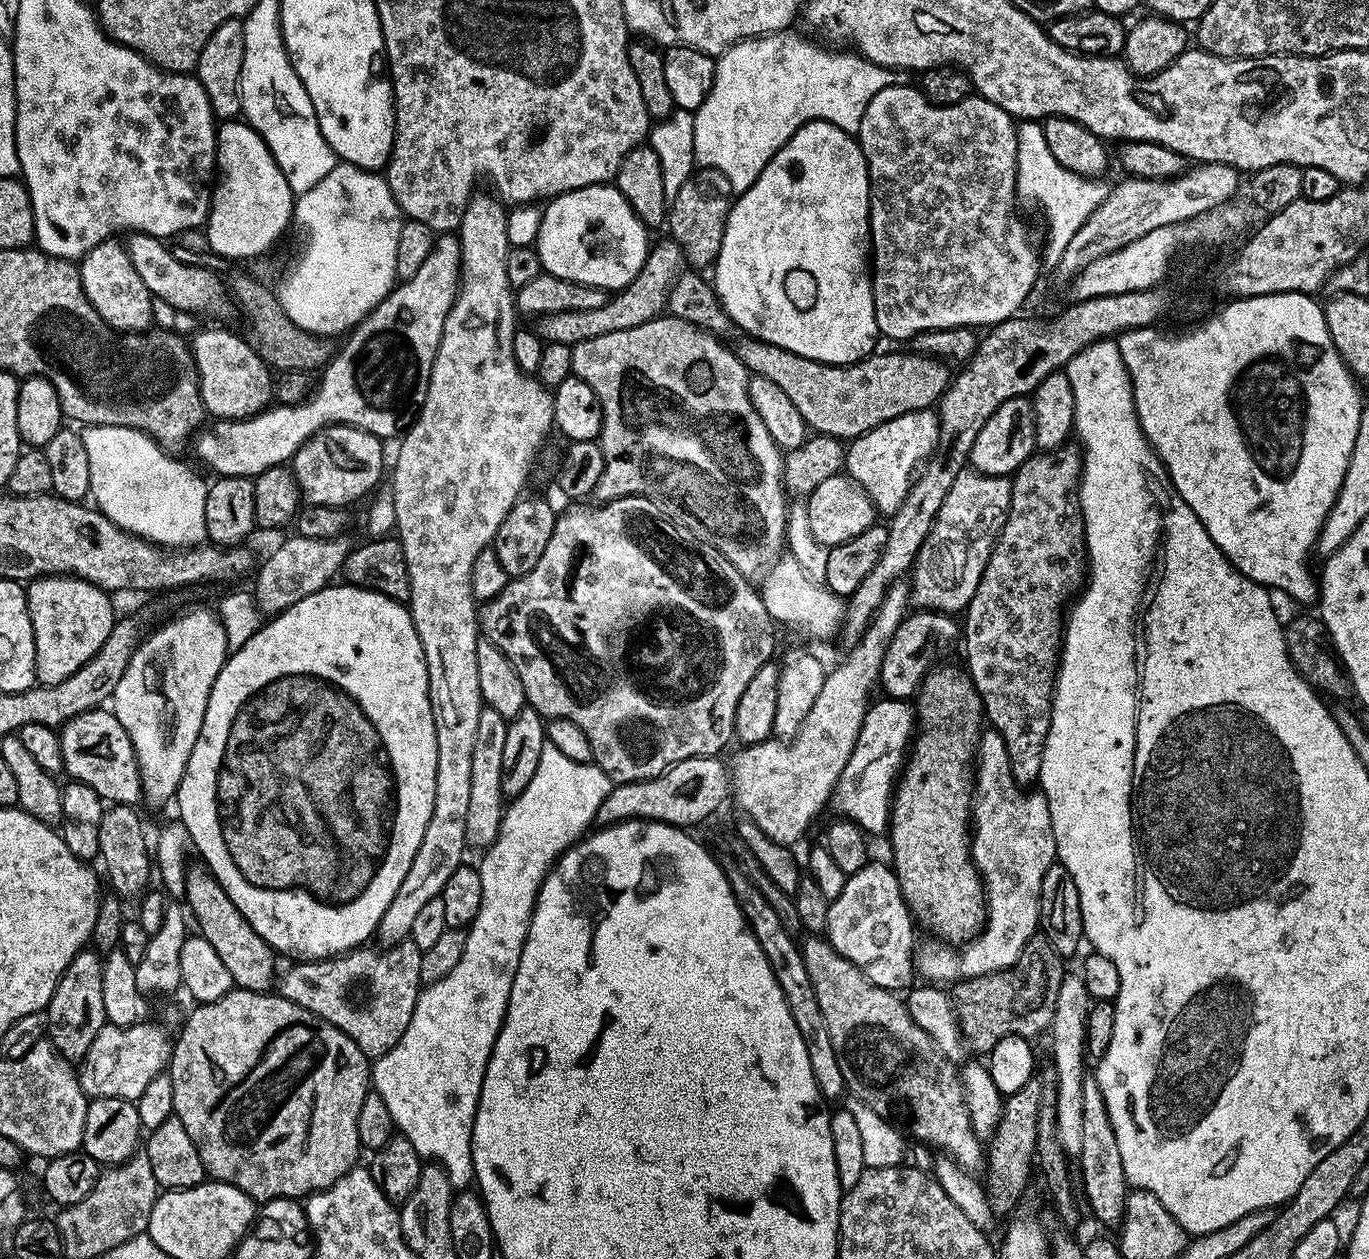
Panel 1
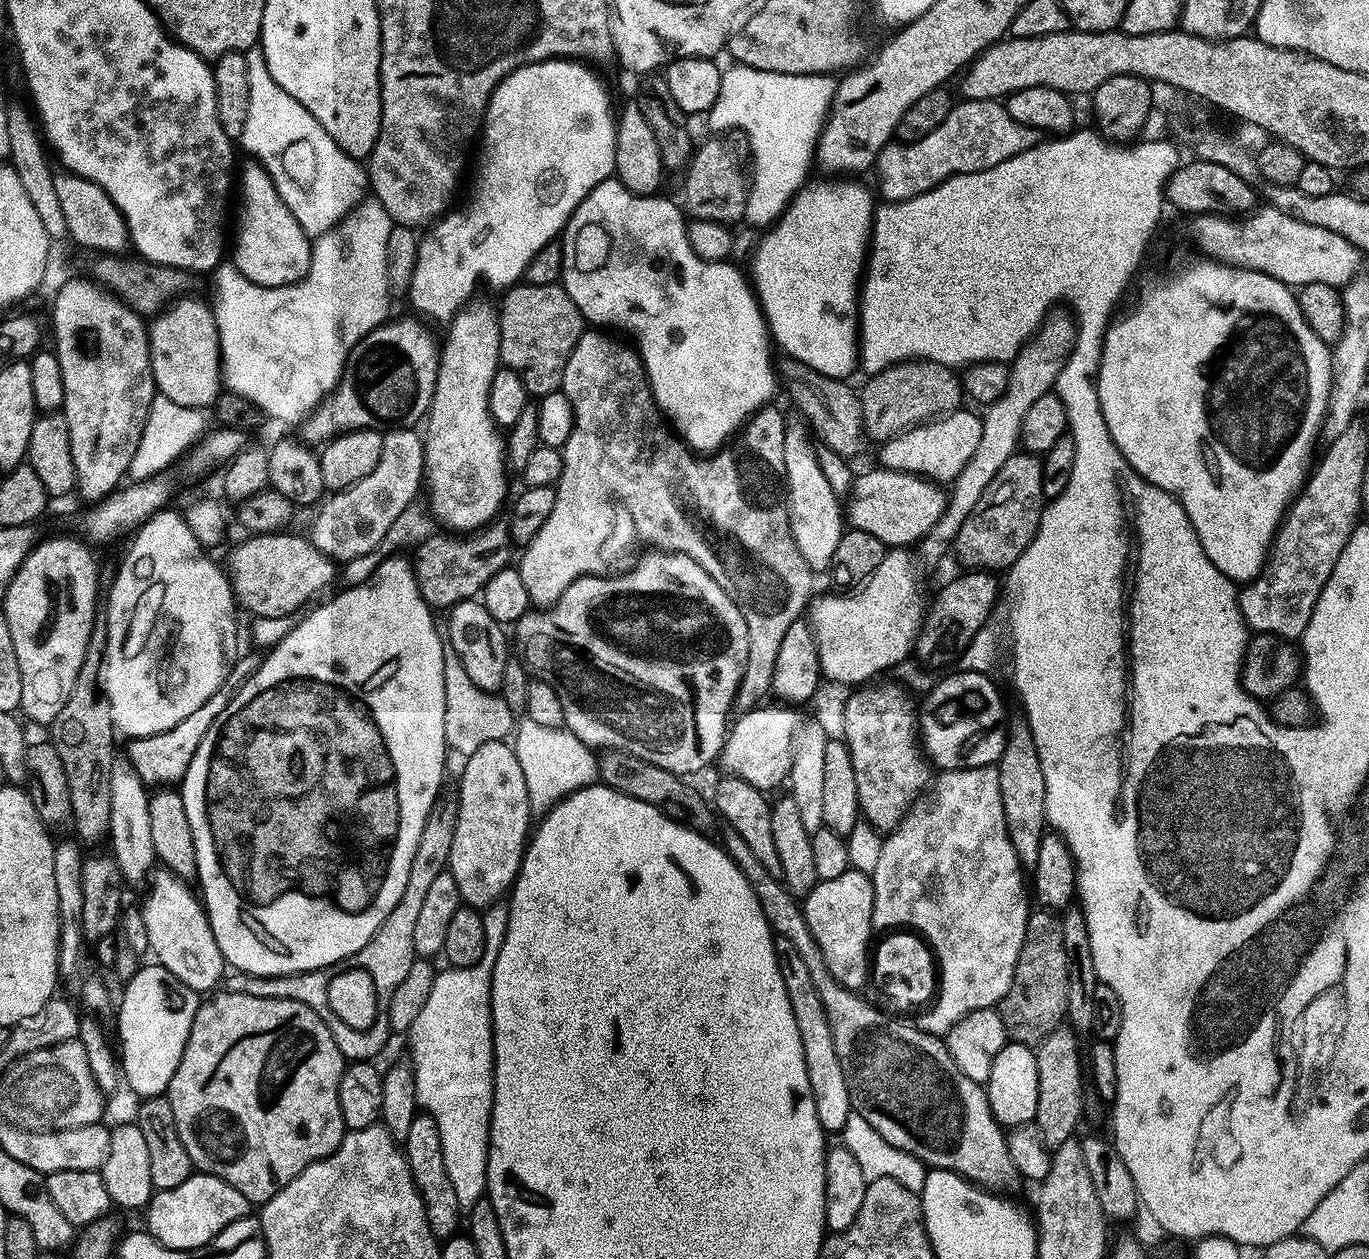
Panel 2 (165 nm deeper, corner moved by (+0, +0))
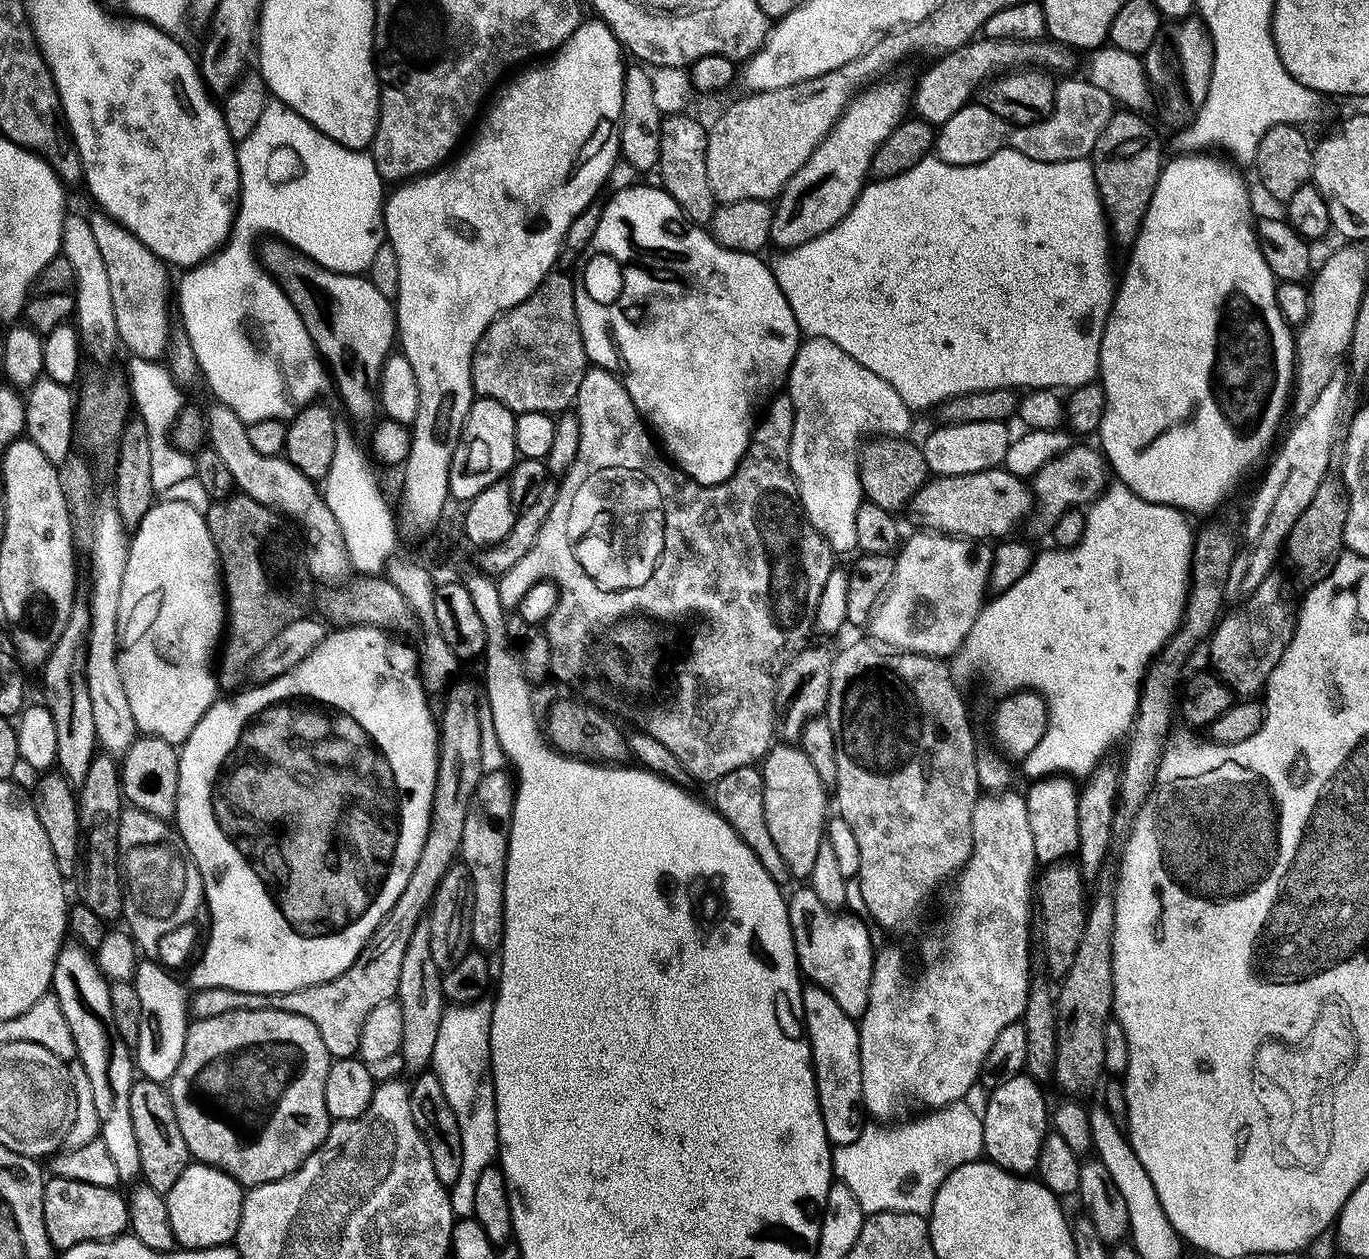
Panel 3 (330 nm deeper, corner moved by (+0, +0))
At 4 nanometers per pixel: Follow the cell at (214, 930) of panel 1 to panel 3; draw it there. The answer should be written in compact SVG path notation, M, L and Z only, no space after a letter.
M137 735L136 740L122 755L119 771L120 787L125 801L131 807L140 808L146 814L157 816L159 820L171 821L175 817L180 773L180 754L177 745L157 736Z

